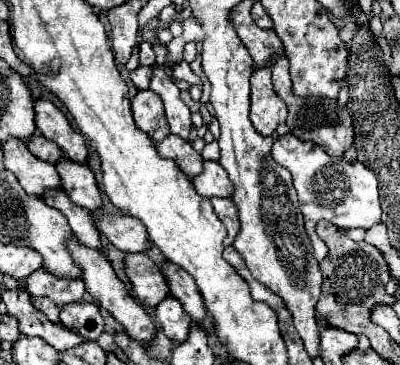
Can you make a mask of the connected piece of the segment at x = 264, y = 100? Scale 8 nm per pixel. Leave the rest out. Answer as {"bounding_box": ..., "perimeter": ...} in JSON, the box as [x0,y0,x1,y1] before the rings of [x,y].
{"bounding_box":[251,68,287,136],"perimeter":[[[261,68],[251,76],[251,122],[263,136],[271,136],[279,124],[285,124],[287,106],[271,84],[269,68]]]}

